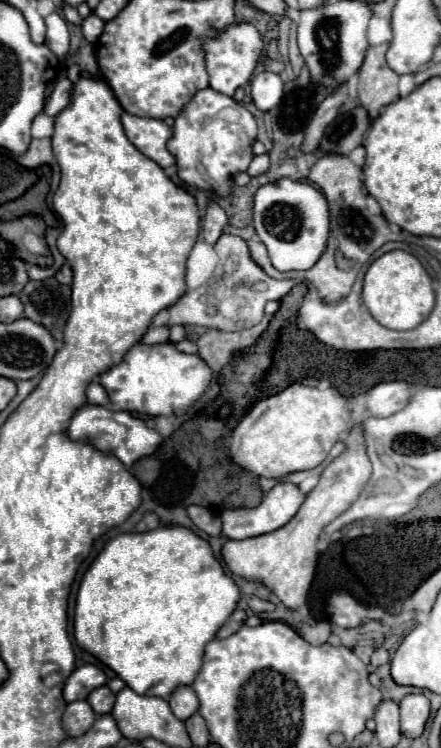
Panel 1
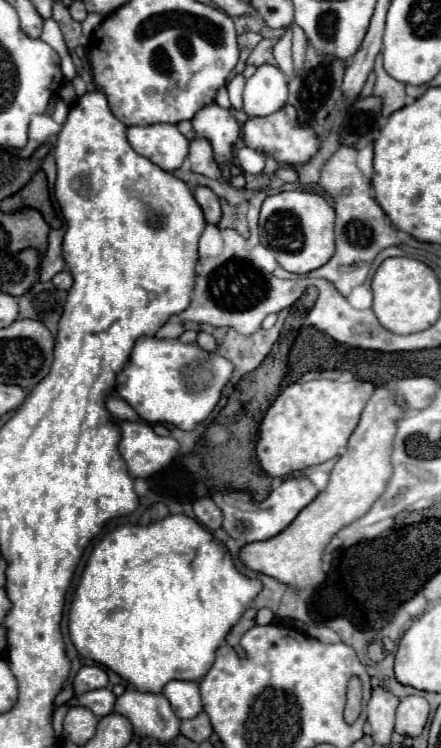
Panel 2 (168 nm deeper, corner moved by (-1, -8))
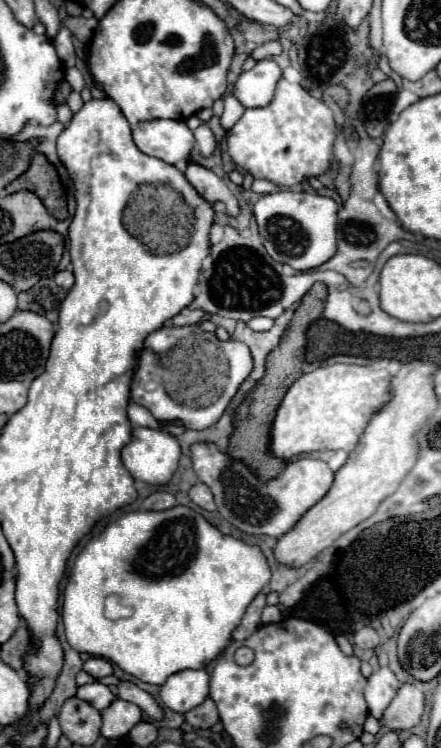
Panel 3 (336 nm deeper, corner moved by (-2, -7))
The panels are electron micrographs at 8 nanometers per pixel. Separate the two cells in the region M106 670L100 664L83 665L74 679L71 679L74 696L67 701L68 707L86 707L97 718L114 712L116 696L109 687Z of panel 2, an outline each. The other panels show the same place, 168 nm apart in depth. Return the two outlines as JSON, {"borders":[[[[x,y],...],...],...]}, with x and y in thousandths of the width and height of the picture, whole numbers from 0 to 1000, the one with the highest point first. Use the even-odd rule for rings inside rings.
{"borders":[[[[227,888],[188,889],[168,908],[161,908],[168,918],[168,930],[186,929],[215,921],[247,918],[240,896]]],[[[236,918],[200,924],[186,929],[166,930],[152,937],[156,947],[161,944],[184,944],[204,948],[220,960],[229,960],[247,953],[259,952],[263,930],[252,918]]]]}

